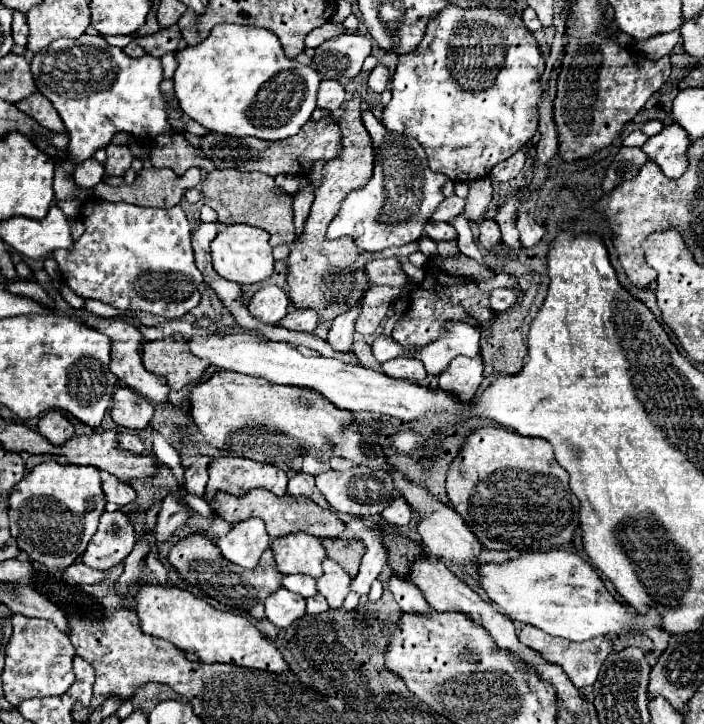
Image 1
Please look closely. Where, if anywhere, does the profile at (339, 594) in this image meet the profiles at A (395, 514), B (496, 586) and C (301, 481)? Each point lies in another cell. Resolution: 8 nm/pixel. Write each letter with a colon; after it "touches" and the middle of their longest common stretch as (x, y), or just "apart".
A: apart
B: apart
C: apart

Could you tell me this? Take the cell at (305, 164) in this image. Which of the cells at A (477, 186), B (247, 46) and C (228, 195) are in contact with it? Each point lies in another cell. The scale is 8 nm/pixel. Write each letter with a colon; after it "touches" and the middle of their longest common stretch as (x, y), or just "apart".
A: apart
B: touches (258, 137)
C: touches (246, 170)

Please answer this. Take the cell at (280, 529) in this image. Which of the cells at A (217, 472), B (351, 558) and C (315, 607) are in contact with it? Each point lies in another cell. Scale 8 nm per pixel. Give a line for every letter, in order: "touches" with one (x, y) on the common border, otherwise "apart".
A: touches (247, 491)
B: touches (330, 538)
C: apart

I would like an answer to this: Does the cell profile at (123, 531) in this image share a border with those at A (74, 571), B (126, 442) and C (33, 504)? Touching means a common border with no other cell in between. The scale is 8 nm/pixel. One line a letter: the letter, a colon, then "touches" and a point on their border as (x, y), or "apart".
A: touches (92, 567)
B: apart
C: touches (92, 535)

